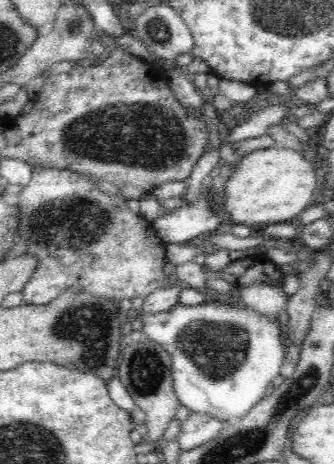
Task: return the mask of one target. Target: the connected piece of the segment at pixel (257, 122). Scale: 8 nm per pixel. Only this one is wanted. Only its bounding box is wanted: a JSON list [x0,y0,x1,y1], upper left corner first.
[223,104,286,145]

